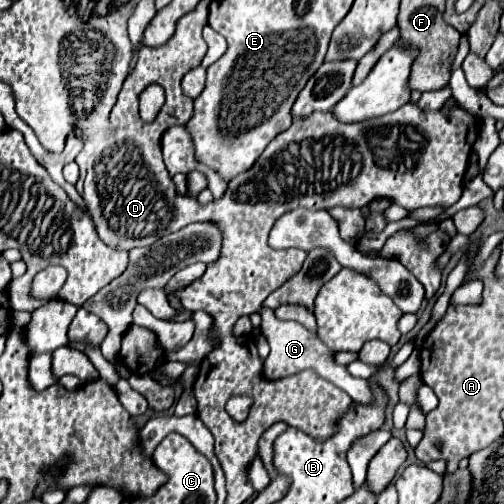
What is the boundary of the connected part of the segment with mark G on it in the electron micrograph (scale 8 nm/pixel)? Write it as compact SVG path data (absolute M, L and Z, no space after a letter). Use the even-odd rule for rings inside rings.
M266 307L260 309L260 317L262 317L262 327L264 327L264 337L268 339L270 349L272 349L272 353L266 357L264 369L262 369L262 373L268 381L278 381L278 379L284 379L284 377L290 377L290 375L310 369L310 371L318 373L320 377L332 381L336 387L346 391L352 399L358 399L360 403L366 403L370 399L370 391L364 389L364 387L368 387L368 381L356 379L346 371L346 367L336 365L332 361L332 353L320 343L318 337L310 335L308 329L304 329L302 324L296 321L278 321L274 310Z

